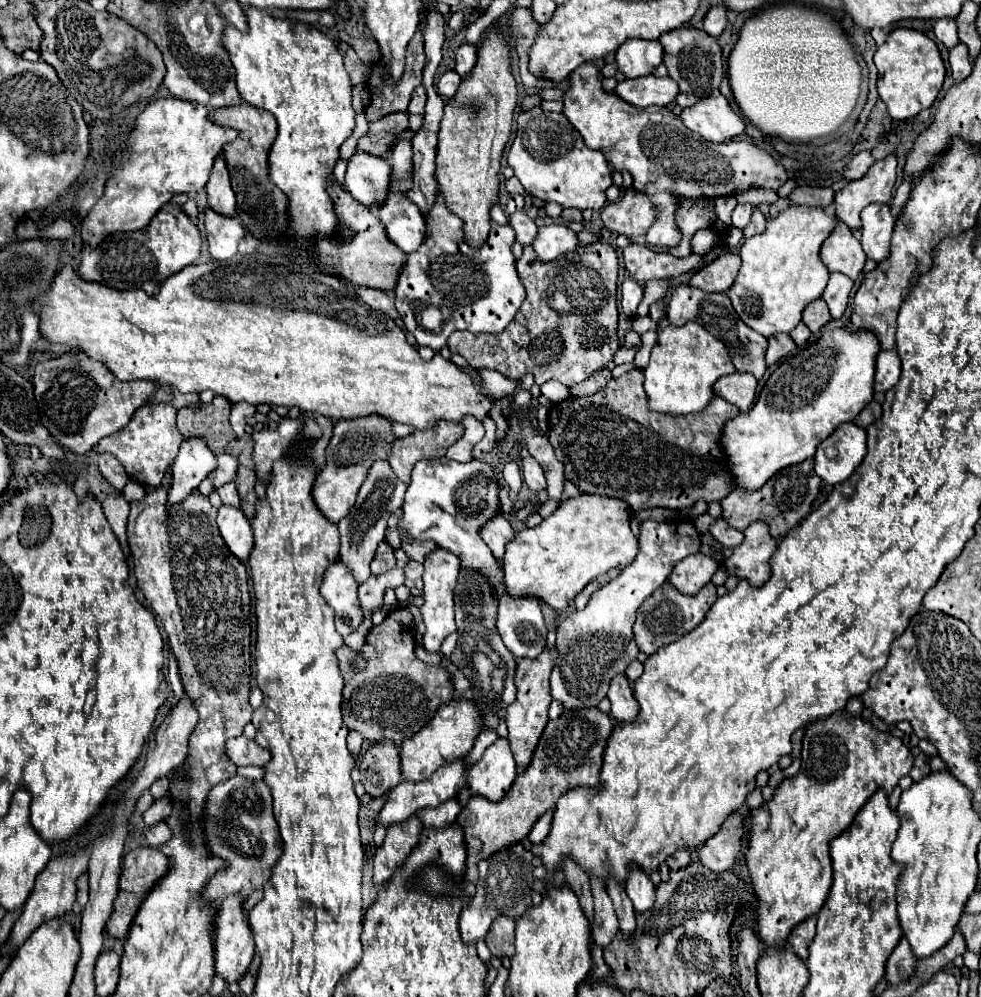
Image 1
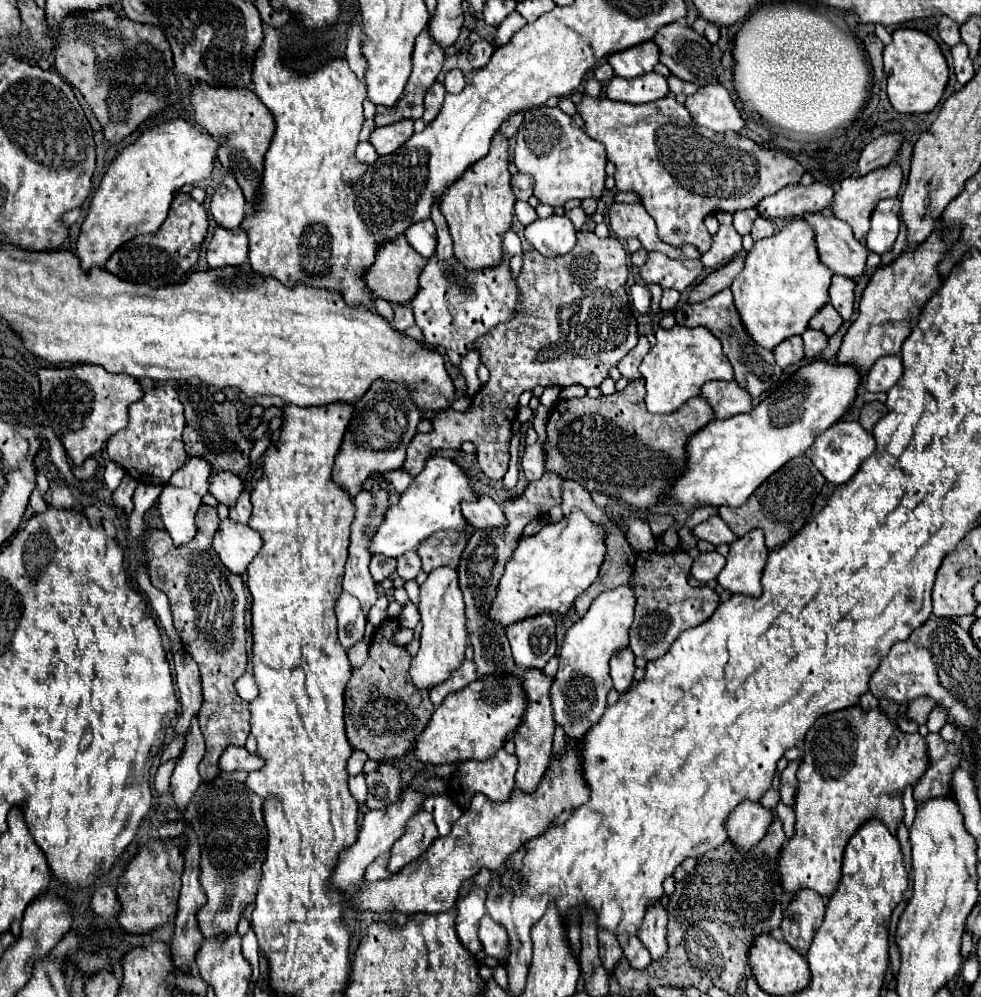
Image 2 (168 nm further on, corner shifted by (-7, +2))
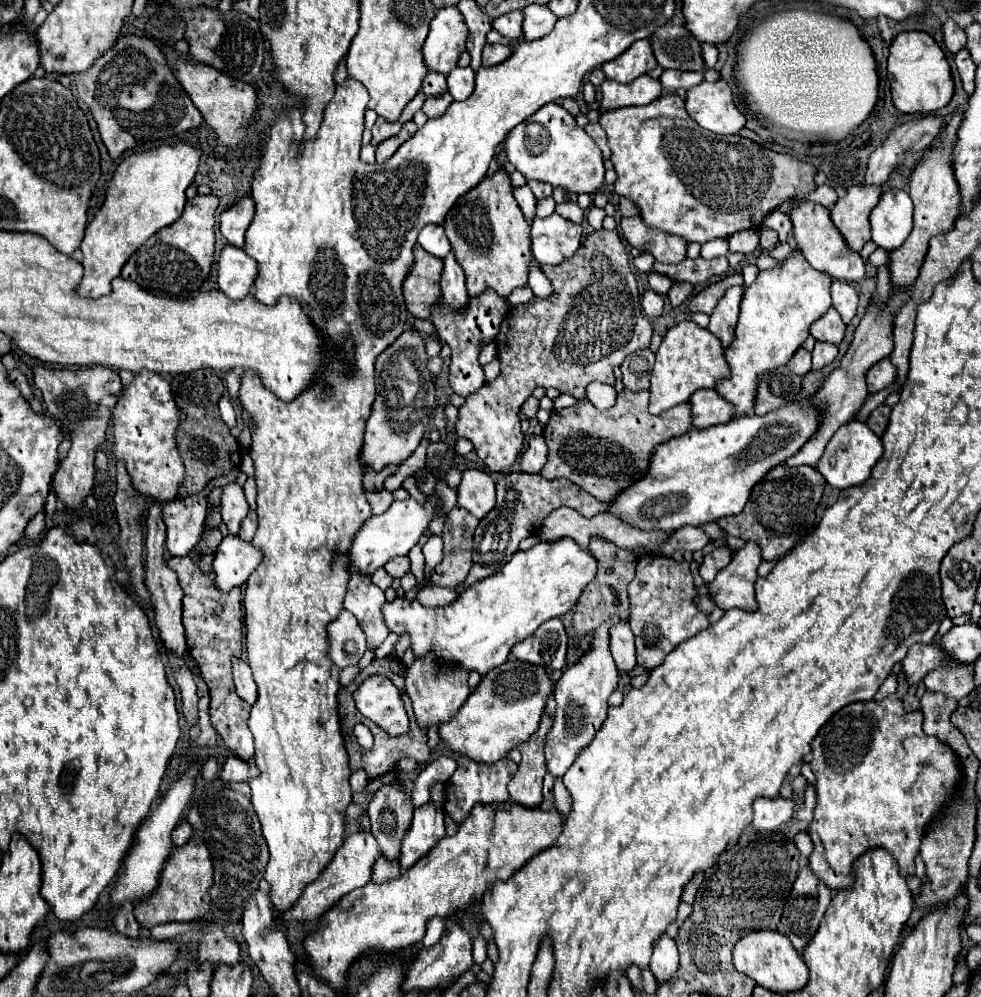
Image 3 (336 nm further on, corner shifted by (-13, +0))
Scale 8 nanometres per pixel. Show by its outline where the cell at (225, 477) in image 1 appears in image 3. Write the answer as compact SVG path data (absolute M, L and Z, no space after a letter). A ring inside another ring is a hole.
M238 483L226 485L222 495L222 521L226 523L230 535L238 535L240 523L246 515L248 515L248 503L242 487Z

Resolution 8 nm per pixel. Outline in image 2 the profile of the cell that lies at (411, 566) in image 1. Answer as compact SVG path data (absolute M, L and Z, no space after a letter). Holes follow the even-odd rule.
M410 551L410 553L404 553L402 557L398 557L398 567L396 567L396 573L402 577L402 579L416 579L418 571L422 569L422 563L418 561L418 553L416 551Z

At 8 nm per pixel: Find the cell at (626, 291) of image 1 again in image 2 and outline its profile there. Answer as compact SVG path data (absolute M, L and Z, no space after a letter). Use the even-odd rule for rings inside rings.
M634 283L630 291L632 291L634 309L642 315L648 313L648 309L650 309L650 291L648 291L648 287L644 283Z

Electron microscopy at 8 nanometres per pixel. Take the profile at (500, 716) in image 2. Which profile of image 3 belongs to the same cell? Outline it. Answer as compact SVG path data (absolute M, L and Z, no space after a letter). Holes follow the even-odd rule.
M510 655L504 665L492 669L480 681L476 691L466 699L464 707L460 707L448 723L440 725L438 733L456 753L474 761L496 763L538 729L538 721L542 719L546 701L552 693L554 679L548 667L530 665Z

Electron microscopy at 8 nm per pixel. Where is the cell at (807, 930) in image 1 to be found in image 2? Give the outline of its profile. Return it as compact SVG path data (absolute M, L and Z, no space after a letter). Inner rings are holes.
M802 889L802 893L796 893L796 897L788 903L780 927L786 943L790 943L802 957L806 957L810 941L814 939L816 929L822 925L824 913L824 899L810 889Z

